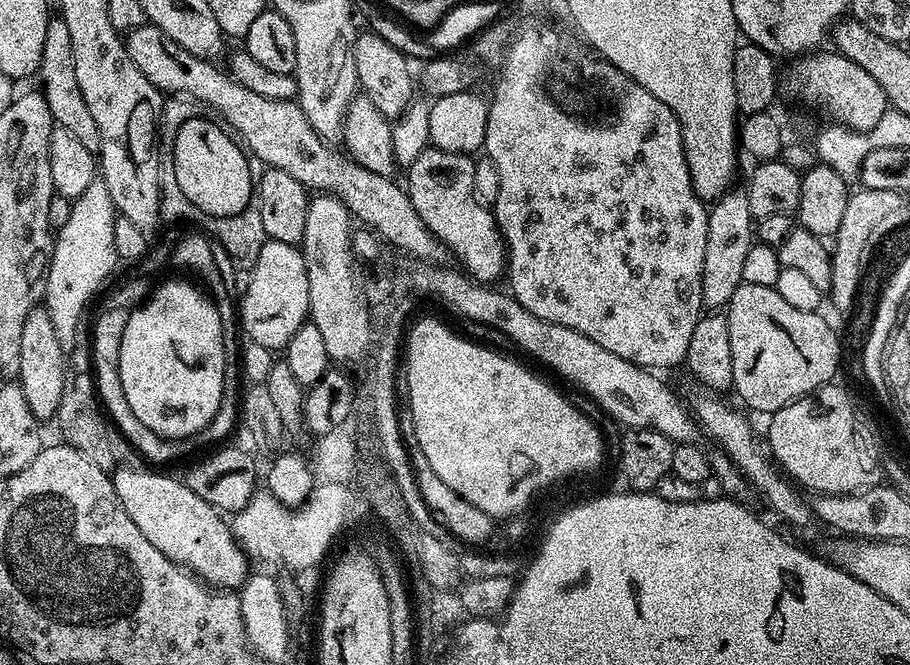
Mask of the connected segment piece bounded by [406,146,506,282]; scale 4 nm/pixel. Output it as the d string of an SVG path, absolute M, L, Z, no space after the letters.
M429 146L414 158L414 162L406 169L408 184L406 191L414 210L418 210L418 218L426 222L430 234L434 234L447 246L449 253L464 263L463 271L477 282L496 282L506 272L506 249L504 240L500 236L500 228L496 225L496 217L489 209L484 208L476 201L474 194L474 170L476 160L472 156L450 154L446 150L438 150Z

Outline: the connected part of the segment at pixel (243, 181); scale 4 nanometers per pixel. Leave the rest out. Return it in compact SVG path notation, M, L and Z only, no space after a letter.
M189 118L177 127L180 129L176 132L170 157L172 177L178 182L182 194L186 194L186 198L190 198L190 202L198 210L210 216L233 216L246 210L246 206L254 199L254 172L252 176L252 168L248 165L249 157L245 149L219 123L211 124L208 120L200 119Z

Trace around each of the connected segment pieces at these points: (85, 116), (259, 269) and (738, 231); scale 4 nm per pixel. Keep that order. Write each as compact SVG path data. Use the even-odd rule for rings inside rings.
M59 18L49 19L46 26L46 43L42 46L42 62L38 80L44 83L42 95L50 106L53 121L59 127L70 130L74 138L78 138L80 147L99 153L102 134L98 134L98 122L94 122L94 114L90 114L90 106L86 106L86 98L82 98L82 90L78 86L78 73L74 70L74 46L70 42L70 30L66 22Z
M265 239L251 268L252 277L244 288L244 297L238 300L239 323L244 323L244 332L251 343L283 350L309 319L310 282L303 251L294 244Z
M733 186L721 194L708 208L706 230L706 258L702 258L702 298L704 308L723 309L734 298L734 290L744 283L742 269L746 267L746 253L754 243L754 218L750 214L748 193Z

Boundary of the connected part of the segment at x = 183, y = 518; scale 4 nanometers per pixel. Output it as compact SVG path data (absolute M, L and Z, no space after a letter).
M117 467L111 473L112 485L118 494L118 502L126 506L126 514L130 514L134 526L142 530L144 537L153 546L158 546L166 558L187 566L213 589L243 589L250 575L250 560L232 535L229 521L211 504L198 498L194 490L187 488L183 479L163 476L160 470L135 472L124 467Z

